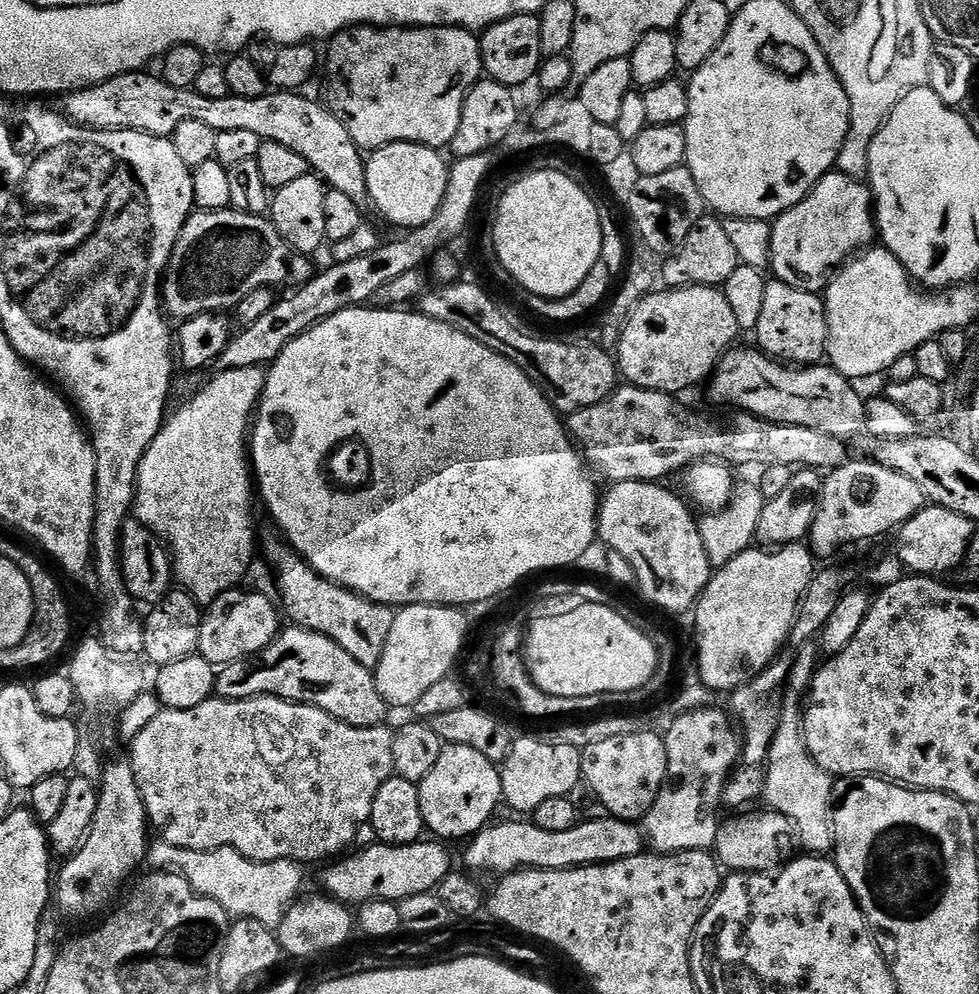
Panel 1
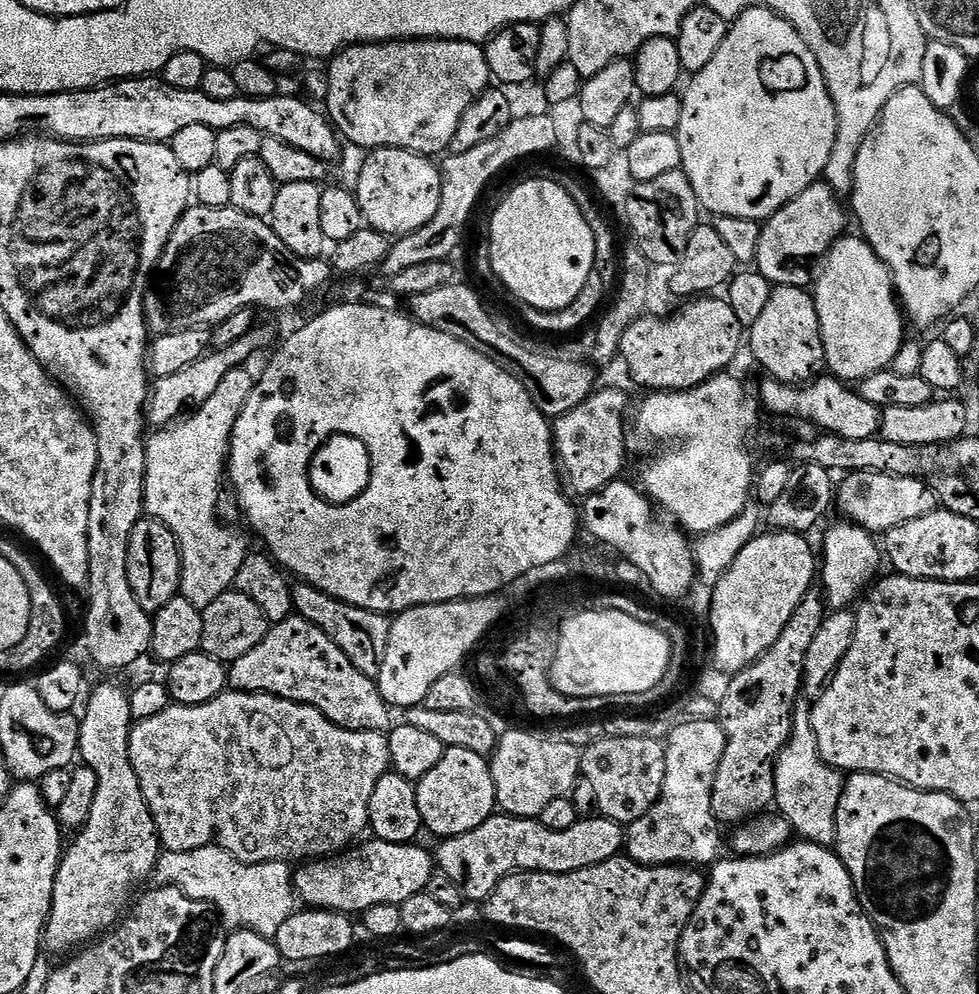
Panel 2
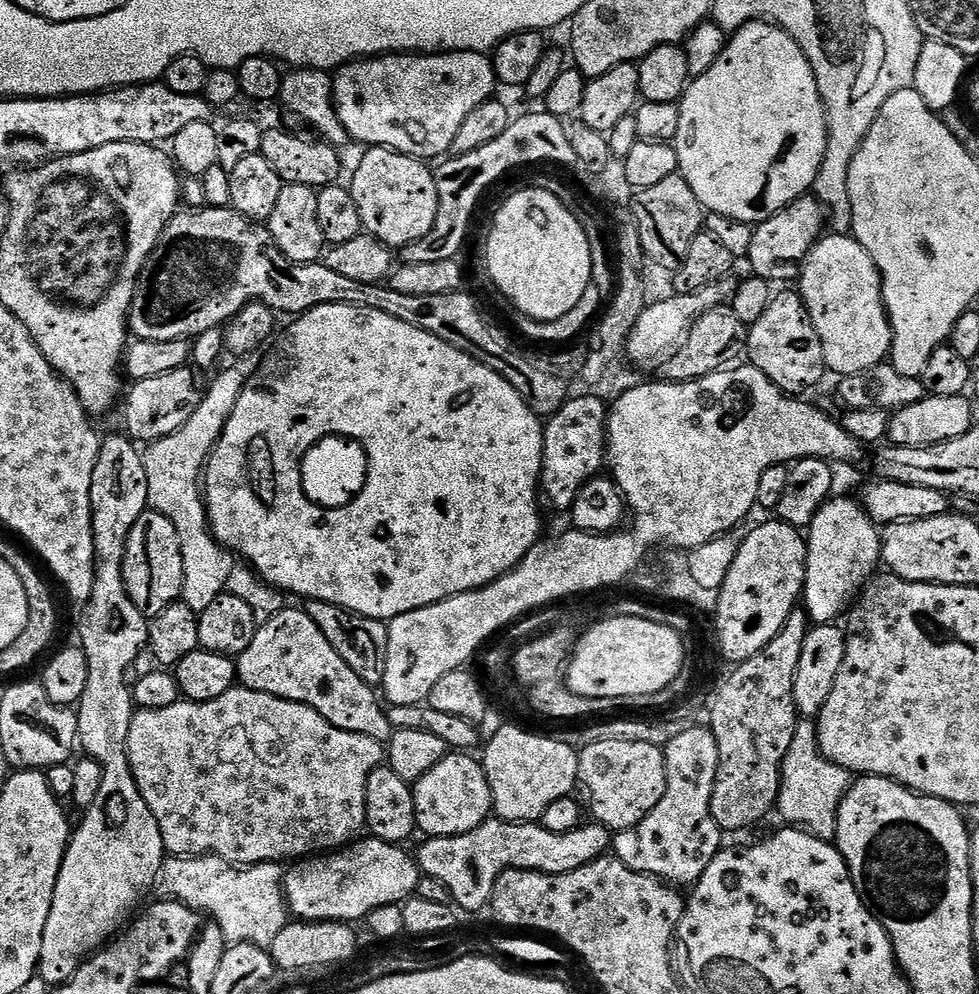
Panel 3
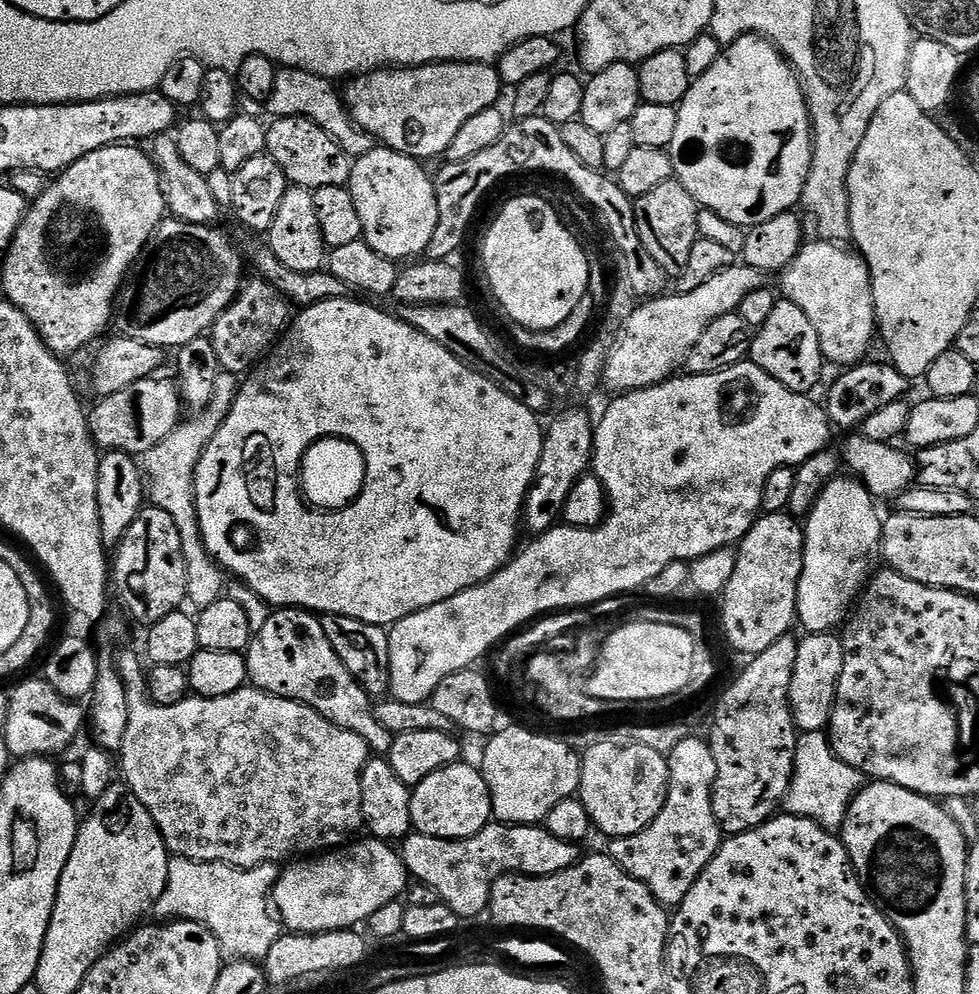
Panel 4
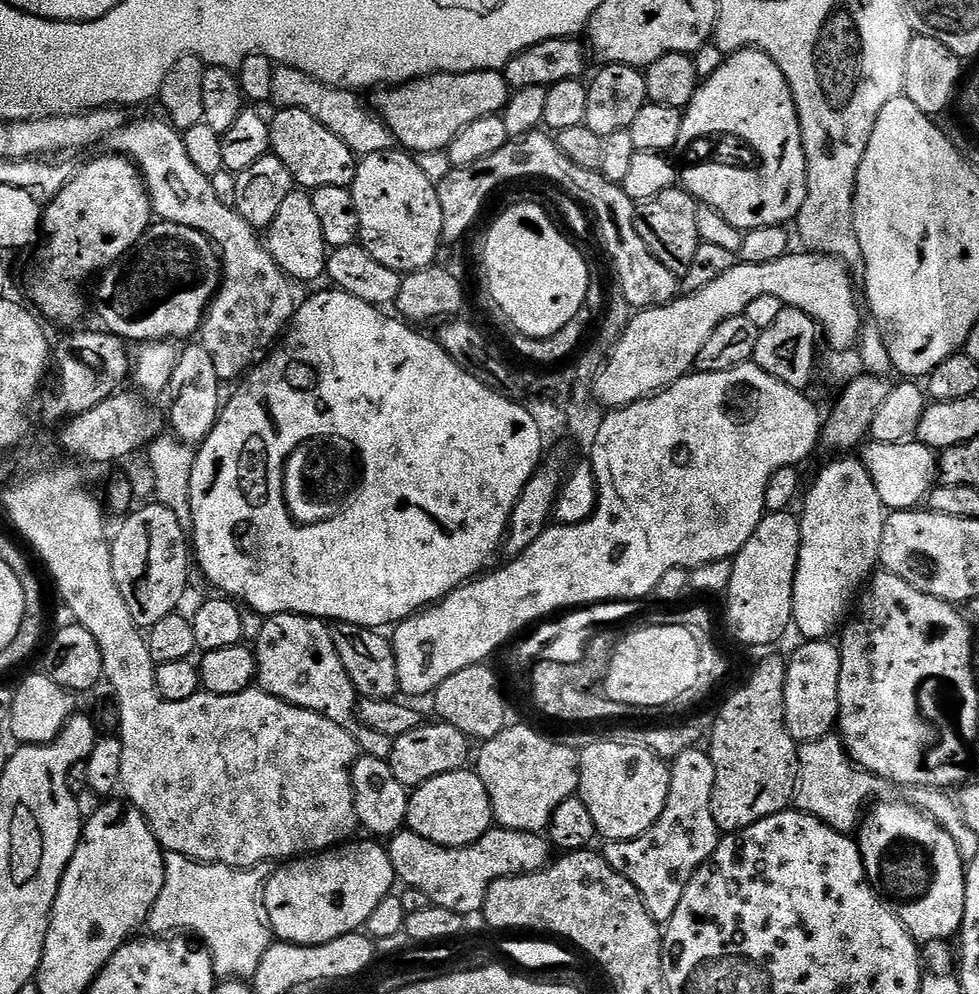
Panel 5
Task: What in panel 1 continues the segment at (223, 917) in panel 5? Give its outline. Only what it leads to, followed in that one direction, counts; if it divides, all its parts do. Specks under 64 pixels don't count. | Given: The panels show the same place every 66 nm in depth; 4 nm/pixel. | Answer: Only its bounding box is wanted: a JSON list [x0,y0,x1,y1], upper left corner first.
[146,839,304,930]

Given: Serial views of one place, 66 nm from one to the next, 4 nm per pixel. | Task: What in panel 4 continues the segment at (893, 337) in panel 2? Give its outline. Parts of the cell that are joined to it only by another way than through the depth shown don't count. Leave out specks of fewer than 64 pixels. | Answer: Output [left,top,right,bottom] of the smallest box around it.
[779,240,878,366]

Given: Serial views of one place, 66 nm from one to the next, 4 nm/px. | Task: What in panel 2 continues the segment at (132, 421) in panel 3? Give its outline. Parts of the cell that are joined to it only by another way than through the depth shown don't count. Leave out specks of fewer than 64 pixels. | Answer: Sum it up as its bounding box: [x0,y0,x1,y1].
[147,324,273,430]

